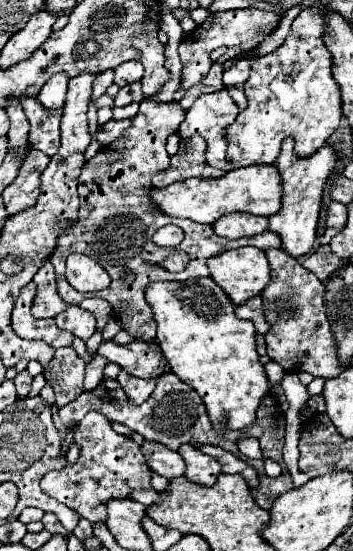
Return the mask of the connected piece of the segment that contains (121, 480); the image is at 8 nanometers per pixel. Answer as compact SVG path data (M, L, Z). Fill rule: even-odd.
M89 412L75 428L73 438L81 450L77 462L65 466L63 470L53 470L51 476L43 476L41 488L47 496L79 512L81 518L87 518L93 524L105 524L109 500L129 498L131 490L137 488L151 488L153 472L145 462L141 446L135 444L129 436L117 434L103 414Z

